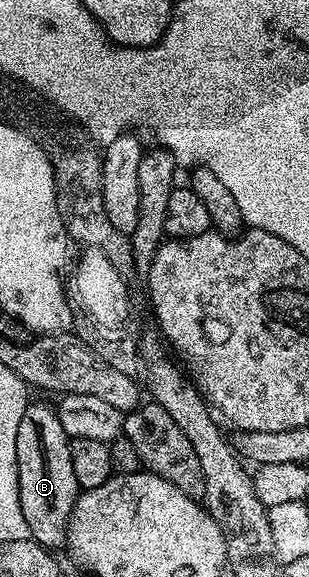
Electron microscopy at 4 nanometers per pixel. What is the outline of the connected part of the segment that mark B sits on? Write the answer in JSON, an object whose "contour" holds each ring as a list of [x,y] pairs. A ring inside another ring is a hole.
{"contour":[[[28,402],[17,433],[19,446],[19,493],[21,511],[29,521],[31,538],[43,548],[62,548],[67,541],[67,522],[81,494],[73,474],[71,439],[61,425],[56,408],[47,403]]]}

